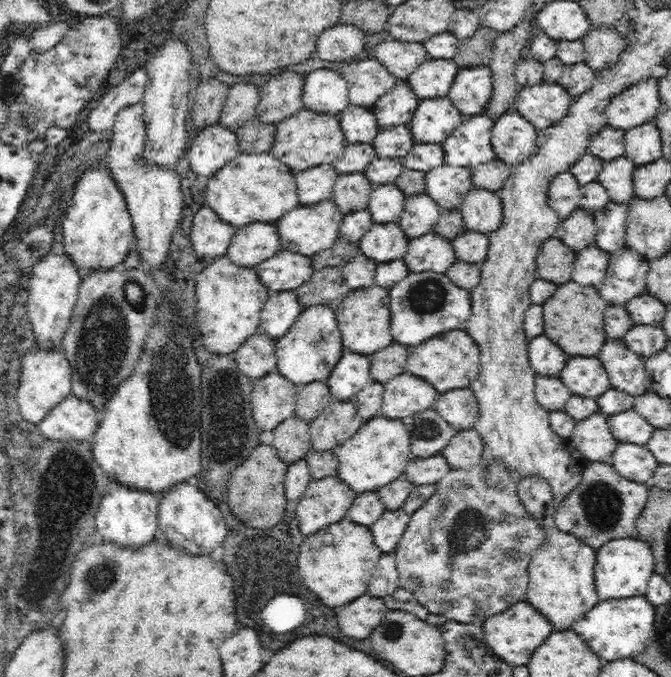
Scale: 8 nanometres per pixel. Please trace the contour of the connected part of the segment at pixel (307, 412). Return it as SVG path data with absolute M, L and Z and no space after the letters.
M316 381L299 386L294 416L297 419L314 422L334 399L325 382Z

